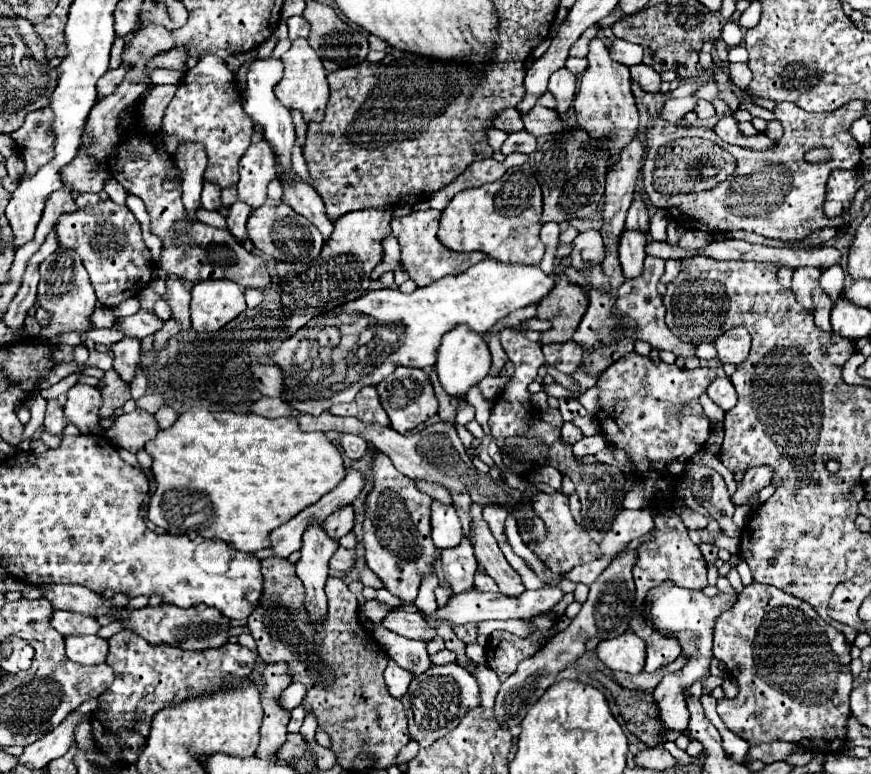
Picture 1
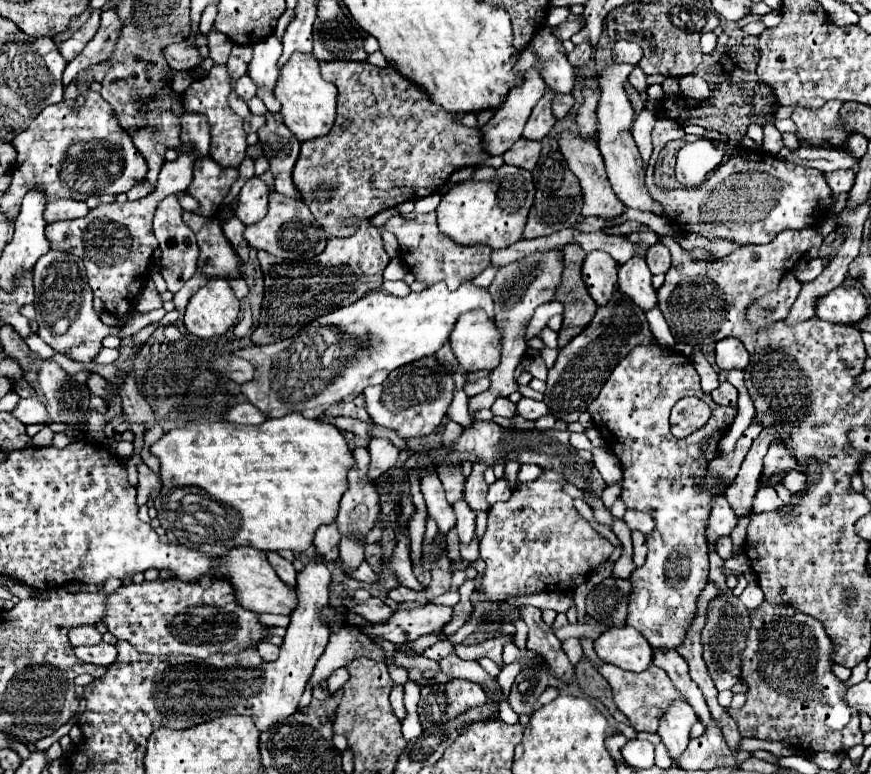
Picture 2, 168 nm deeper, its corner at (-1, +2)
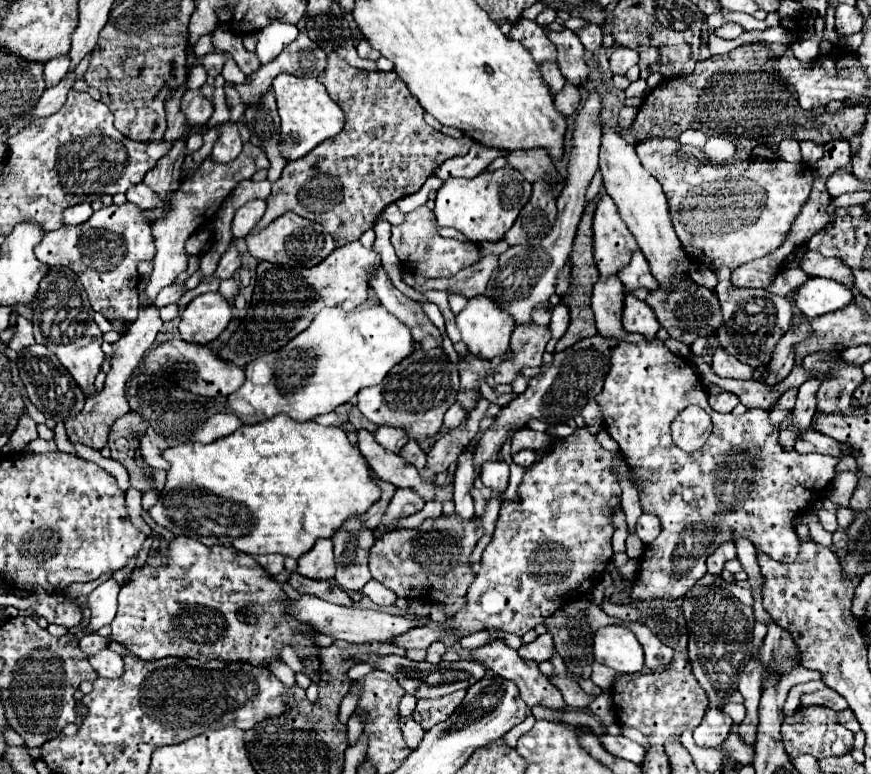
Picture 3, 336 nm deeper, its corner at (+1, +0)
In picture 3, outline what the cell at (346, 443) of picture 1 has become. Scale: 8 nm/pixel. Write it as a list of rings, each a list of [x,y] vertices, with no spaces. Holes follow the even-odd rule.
[[[352,515],[332,535],[336,555],[336,583],[346,591],[360,591],[370,581],[368,551],[374,543],[372,529],[362,521],[362,515]]]

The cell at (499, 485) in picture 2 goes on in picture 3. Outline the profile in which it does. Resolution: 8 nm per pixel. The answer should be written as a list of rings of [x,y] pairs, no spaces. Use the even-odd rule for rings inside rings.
[[[494,461],[494,463],[486,463],[482,467],[480,479],[484,483],[484,487],[490,487],[492,491],[504,493],[508,487],[508,465],[504,461]]]

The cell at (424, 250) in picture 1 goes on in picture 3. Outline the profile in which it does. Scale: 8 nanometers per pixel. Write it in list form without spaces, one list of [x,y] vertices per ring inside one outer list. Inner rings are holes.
[[[420,205],[412,213],[406,215],[404,223],[392,227],[392,245],[396,249],[396,255],[400,259],[400,265],[410,271],[418,273],[422,277],[434,279],[434,277],[452,277],[464,267],[474,265],[480,259],[480,249],[472,241],[458,241],[458,239],[446,239],[438,235],[436,225],[432,221],[432,211],[426,205]]]

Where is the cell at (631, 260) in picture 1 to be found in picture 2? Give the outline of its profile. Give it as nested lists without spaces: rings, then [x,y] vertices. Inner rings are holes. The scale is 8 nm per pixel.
[[[640,257],[630,259],[628,263],[620,265],[618,271],[618,289],[626,293],[642,311],[656,307],[656,291],[652,287],[652,273]]]

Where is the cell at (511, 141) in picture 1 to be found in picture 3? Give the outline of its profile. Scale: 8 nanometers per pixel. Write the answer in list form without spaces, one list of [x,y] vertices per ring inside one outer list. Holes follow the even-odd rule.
[[[542,63],[540,65],[540,71],[542,71],[542,81],[550,87],[552,97],[556,97],[562,91],[564,83],[566,83],[566,79],[560,75],[558,65],[556,63]]]

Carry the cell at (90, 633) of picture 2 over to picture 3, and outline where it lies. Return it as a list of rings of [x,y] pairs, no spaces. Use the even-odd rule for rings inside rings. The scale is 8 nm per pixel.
[[[90,633],[90,635],[84,635],[80,639],[80,649],[86,653],[86,655],[94,655],[96,651],[104,649],[106,647],[106,639],[100,637],[98,633]]]

